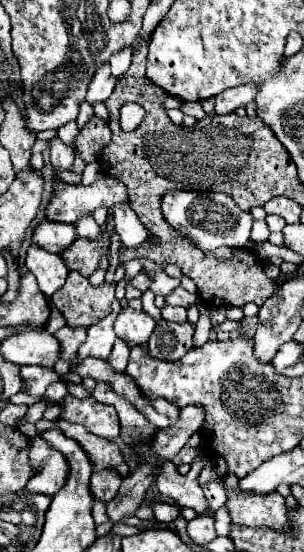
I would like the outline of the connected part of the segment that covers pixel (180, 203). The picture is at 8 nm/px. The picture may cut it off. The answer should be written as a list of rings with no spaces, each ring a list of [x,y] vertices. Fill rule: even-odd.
[[[168,192],[162,200],[162,214],[172,228],[182,232],[192,244],[200,250],[212,252],[220,246],[228,248],[244,248],[250,240],[252,228],[252,214],[236,208],[232,196],[220,192]]]

